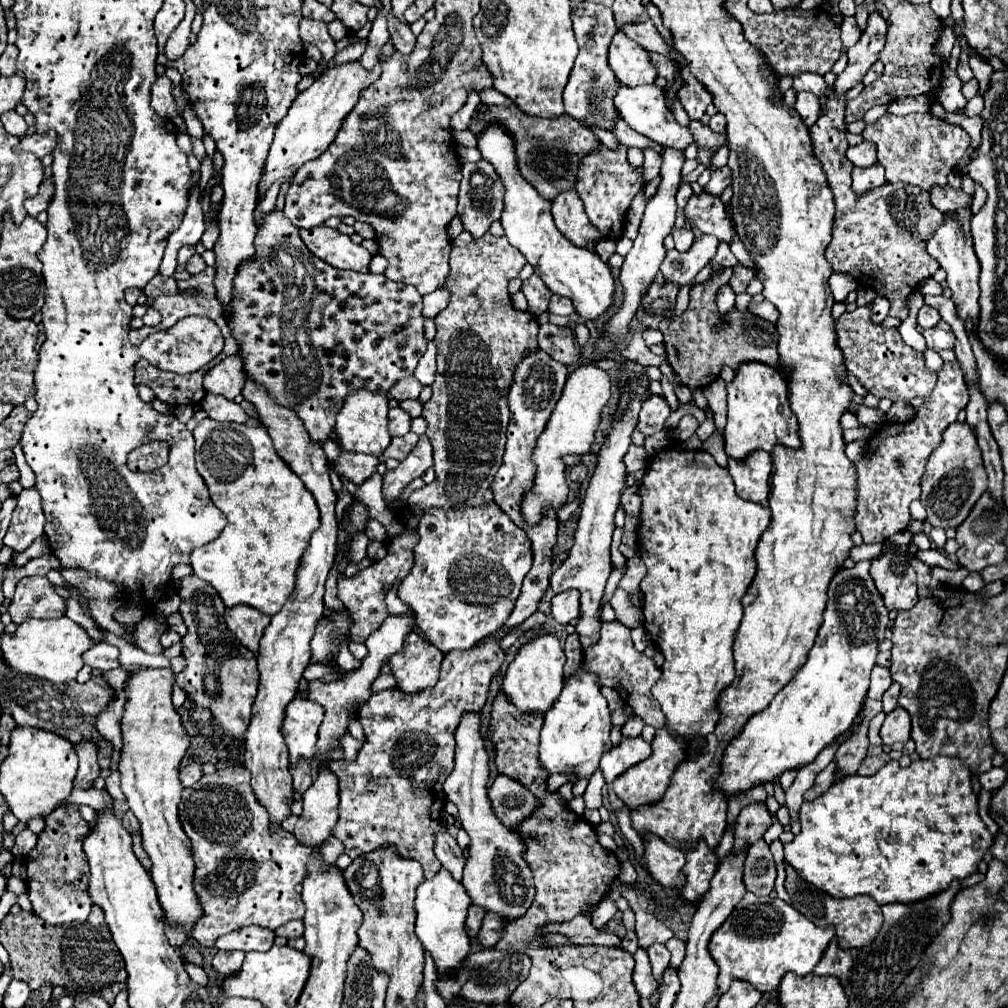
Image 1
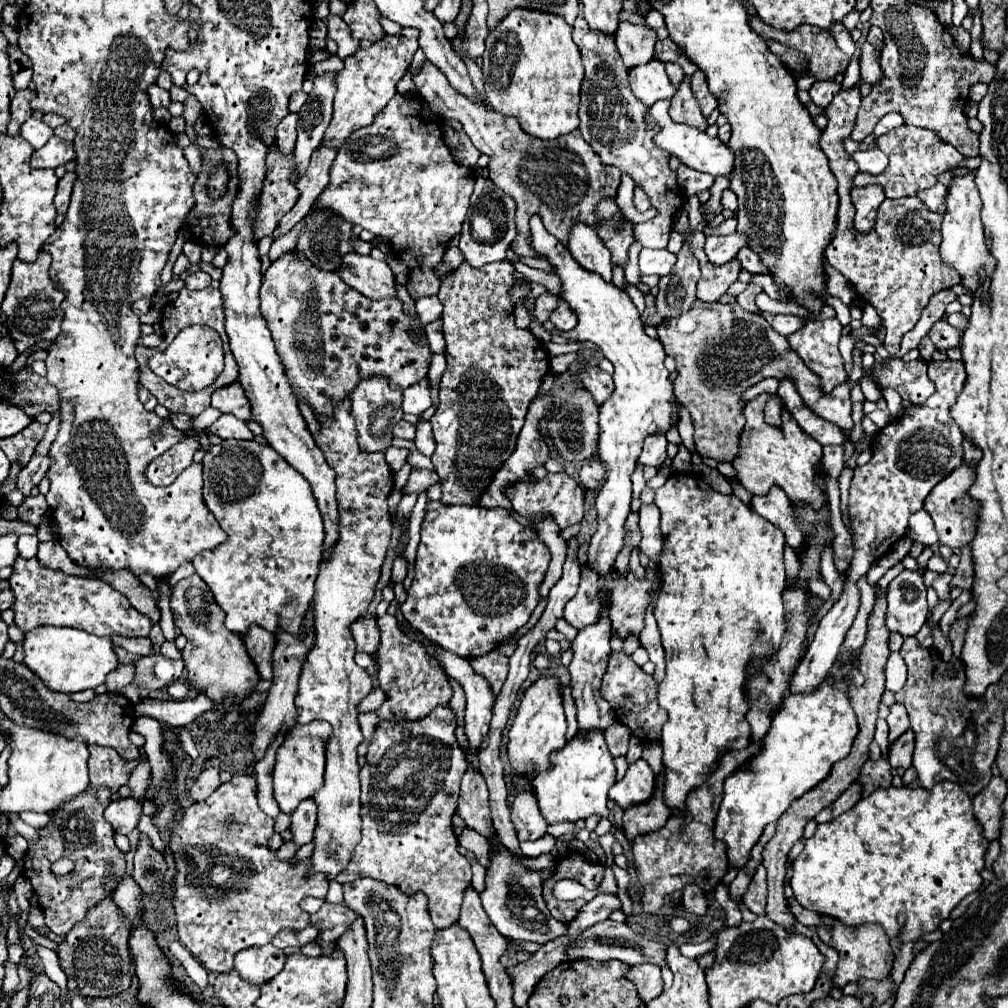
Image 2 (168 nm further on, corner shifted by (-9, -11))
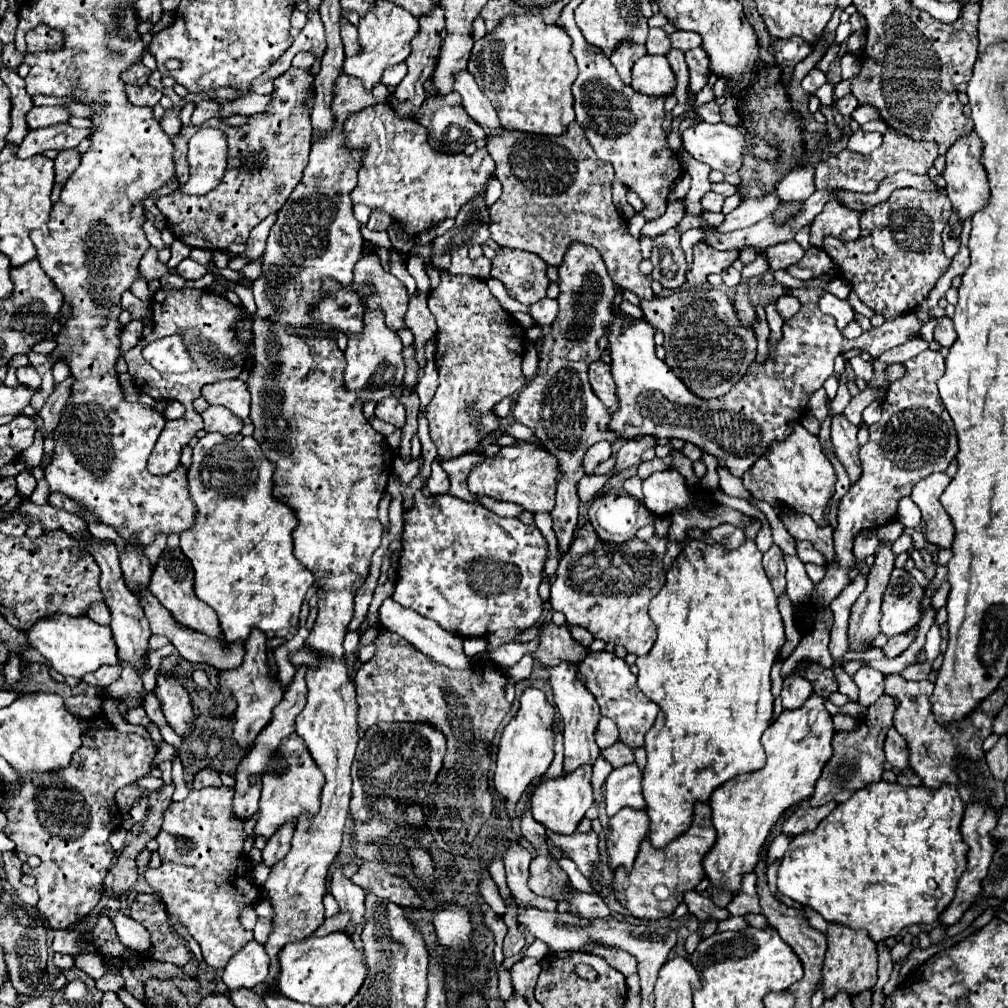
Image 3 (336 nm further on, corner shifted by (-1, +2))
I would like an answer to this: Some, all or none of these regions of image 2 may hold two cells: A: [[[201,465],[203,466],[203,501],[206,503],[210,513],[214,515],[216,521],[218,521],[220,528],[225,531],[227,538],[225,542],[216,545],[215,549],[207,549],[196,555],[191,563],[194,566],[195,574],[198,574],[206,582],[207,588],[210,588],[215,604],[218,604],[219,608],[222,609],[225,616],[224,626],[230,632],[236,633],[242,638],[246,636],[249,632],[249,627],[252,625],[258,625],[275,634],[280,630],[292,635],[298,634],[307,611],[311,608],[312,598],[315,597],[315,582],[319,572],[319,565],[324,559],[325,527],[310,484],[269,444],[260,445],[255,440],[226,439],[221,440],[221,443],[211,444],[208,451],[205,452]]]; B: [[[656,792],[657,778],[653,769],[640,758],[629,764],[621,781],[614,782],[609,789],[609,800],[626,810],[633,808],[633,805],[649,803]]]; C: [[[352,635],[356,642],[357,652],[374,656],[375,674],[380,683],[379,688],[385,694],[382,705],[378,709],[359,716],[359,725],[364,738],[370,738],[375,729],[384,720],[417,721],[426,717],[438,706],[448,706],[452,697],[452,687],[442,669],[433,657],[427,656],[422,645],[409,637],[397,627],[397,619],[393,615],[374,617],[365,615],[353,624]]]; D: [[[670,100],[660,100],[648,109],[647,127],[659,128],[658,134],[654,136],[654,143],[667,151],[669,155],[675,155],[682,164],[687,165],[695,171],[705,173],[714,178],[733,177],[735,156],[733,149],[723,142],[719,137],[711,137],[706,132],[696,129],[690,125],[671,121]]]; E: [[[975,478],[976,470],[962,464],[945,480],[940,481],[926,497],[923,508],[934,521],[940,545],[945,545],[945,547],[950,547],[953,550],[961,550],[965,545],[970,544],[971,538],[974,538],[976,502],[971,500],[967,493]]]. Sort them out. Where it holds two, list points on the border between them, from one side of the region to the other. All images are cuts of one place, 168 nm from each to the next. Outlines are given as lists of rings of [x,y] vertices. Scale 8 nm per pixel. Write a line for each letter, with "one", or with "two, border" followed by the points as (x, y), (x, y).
A: one
B: one
C: two, border (376, 617), (379, 641), (374, 655)
D: one
E: one

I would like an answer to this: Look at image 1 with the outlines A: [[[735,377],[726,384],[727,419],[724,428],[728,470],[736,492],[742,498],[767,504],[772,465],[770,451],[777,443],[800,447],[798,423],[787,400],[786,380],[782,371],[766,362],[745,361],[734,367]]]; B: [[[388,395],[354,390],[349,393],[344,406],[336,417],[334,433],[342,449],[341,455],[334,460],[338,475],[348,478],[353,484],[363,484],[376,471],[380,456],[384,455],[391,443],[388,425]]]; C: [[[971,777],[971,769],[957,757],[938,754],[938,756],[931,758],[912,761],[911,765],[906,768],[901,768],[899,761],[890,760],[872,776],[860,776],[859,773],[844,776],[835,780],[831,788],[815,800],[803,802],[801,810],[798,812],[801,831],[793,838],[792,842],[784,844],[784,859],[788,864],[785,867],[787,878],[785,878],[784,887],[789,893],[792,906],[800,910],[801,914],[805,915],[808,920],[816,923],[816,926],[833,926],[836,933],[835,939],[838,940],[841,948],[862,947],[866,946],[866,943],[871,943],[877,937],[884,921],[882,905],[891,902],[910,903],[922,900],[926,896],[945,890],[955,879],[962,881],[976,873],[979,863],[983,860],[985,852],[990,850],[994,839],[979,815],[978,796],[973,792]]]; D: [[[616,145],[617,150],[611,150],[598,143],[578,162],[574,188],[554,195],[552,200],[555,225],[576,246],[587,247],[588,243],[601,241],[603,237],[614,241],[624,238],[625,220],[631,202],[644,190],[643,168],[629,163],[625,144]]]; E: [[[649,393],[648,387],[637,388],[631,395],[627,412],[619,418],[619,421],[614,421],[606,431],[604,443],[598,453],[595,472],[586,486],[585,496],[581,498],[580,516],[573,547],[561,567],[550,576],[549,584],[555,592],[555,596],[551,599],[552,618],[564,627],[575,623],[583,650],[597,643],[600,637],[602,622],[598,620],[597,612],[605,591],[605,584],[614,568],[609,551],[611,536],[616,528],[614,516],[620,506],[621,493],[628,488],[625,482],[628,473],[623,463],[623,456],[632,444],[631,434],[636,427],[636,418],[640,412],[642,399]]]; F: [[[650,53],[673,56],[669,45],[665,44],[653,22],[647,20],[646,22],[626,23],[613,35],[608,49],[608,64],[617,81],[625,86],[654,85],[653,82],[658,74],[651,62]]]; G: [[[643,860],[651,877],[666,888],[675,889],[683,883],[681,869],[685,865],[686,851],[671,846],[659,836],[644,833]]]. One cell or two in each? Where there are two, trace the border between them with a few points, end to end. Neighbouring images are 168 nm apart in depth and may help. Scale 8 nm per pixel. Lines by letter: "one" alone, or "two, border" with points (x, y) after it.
A: two, border (769, 452), (757, 448), (740, 459), (728, 457)
B: two, border (342, 451), (369, 454), (379, 459)
C: two, border (788, 865), (818, 889), (832, 896), (849, 897), (857, 894), (868, 894), (881, 905)
D: two, border (574, 188), (579, 195), (588, 221), (602, 237)
E: two, border (555, 594), (560, 590), (569, 588), (575, 588), (578, 591), (579, 614), (575, 622)
F: two, border (619, 30), (634, 41), (649, 53)
G: one

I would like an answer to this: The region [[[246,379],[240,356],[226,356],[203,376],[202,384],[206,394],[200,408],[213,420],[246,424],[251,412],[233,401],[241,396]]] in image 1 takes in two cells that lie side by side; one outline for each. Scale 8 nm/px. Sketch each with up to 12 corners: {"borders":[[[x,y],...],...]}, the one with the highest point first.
{"borders":[[[240,356],[223,358],[203,376],[206,393],[235,400],[246,379]],[[206,393],[199,406],[209,418],[246,424],[252,415],[237,402]]]}

